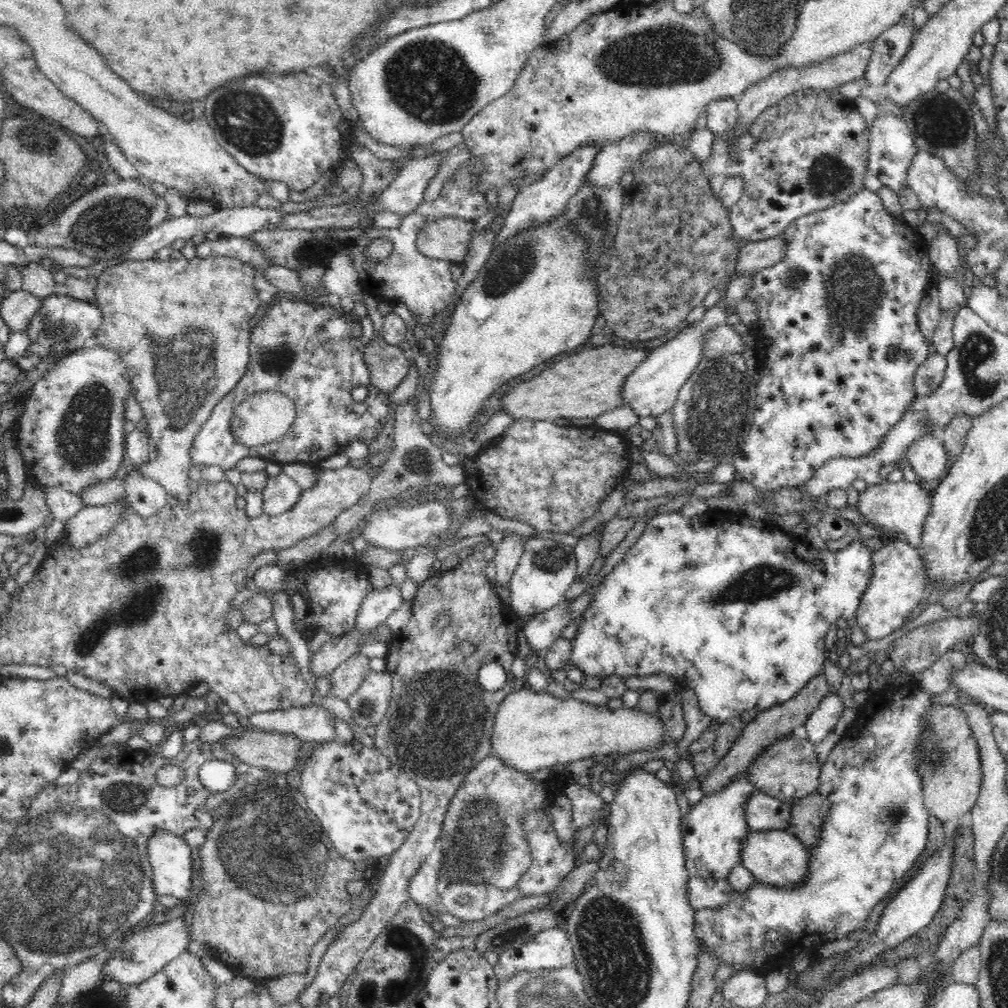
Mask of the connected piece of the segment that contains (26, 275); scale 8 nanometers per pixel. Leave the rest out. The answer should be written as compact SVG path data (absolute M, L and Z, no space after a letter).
M32 262L22 270L21 288L34 294L39 300L57 295L62 290L50 271L50 265L38 262Z

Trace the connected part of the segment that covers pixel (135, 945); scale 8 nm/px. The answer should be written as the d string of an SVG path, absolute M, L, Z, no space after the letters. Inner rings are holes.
M182 914L168 922L159 919L138 934L124 939L112 960L104 965L102 977L114 979L121 986L136 987L144 983L144 980L155 976L166 964L179 958L182 952L188 951L190 941L190 928L186 926Z

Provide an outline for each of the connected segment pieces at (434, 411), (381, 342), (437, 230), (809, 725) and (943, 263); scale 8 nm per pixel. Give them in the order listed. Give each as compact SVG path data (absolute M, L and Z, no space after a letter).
M563 214L552 218L544 226L518 232L492 251L478 272L478 278L461 294L461 301L453 310L449 327L435 350L435 366L439 367L431 376L431 416L425 426L438 447L448 438L469 436L482 406L502 384L556 354L574 350L587 342L592 335L594 321L600 315L598 299L601 289L587 270L586 253L585 240L571 230Z
M380 332L364 348L370 383L381 392L394 392L410 370L411 357L401 347L388 344Z
M442 216L436 220L428 220L417 235L417 249L424 256L431 259L440 259L462 264L470 246L470 232L474 230L476 220L466 220L457 216Z
M836 693L826 695L804 724L807 730L807 739L812 743L820 743L824 740L828 733L835 728L844 709L844 703L839 695Z
M941 230L938 235L929 243L929 259L940 273L940 277L954 277L957 273L958 266L960 266L960 257L958 246L954 237Z

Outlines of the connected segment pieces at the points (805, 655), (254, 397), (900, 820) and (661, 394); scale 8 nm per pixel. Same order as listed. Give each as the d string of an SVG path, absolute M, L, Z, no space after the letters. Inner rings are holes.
M679 511L663 513L650 519L638 542L624 554L609 575L606 575L598 587L592 604L586 608L584 615L576 621L578 633L572 639L572 656L569 666L579 667L588 676L630 675L650 676L664 672L684 680L684 686L693 690L698 698L700 710L710 716L711 720L724 723L730 718L738 717L748 709L763 711L764 709L782 704L790 700L796 692L816 675L823 673L824 666L824 636L828 634L830 625L839 618L855 617L860 604L860 598L872 578L872 554L864 544L853 540L844 550L815 550L805 540L787 539L785 533L774 523L762 519L750 519L740 512L709 511L704 516L686 518Z
M265 390L248 395L235 409L231 418L231 431L236 442L244 446L259 446L282 438L287 430L294 426L296 418L295 403L285 394Z
M904 683L898 687L892 685L885 686L884 694L882 694L881 702L878 702L878 696L874 696L874 702L866 702L866 708L862 712L864 716L864 724L856 724L842 736L831 750L827 761L821 766L820 784L818 784L818 792L824 795L830 802L828 816L824 819L822 832L820 832L820 840L818 846L810 849L810 866L808 866L808 878L796 886L796 888L776 888L768 884L756 882L750 890L744 892L734 892L732 900L726 906L720 908L704 908L695 911L694 914L694 933L698 939L698 948L703 950L703 946L708 946L710 953L718 958L721 964L726 964L728 968L738 966L738 964L746 964L751 971L757 971L760 974L766 974L772 969L780 969L788 967L795 960L796 956L801 952L808 957L816 960L818 958L817 950L820 946L832 942L836 939L847 938L847 934L854 930L863 929L866 919L870 916L871 910L882 898L890 894L890 890L894 888L894 882L898 882L900 878L906 876L906 872L916 864L916 860L922 856L925 846L928 844L927 834L929 833L930 813L924 802L922 790L922 779L916 767L919 766L917 760L916 746L918 740L922 740L922 736L929 731L930 723L928 723L928 714L932 712L934 705L932 704L934 695L924 691L922 687Z
M735 273L730 275L730 279L722 285L721 297L718 302L711 308L705 310L702 319L694 324L689 324L679 333L662 345L652 349L630 376L627 376L622 388L622 399L624 405L634 410L638 416L654 416L657 418L660 414L668 412L676 404L680 389L690 378L690 374L696 370L702 358L702 338L706 332L714 330L716 326L726 324L728 310L746 296L753 287L753 276L736 276Z

